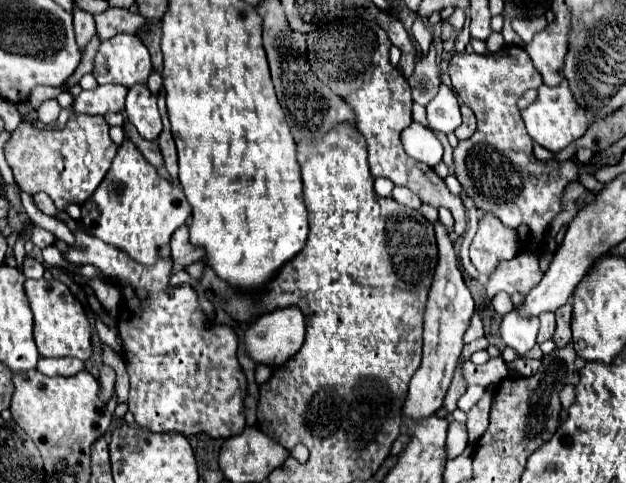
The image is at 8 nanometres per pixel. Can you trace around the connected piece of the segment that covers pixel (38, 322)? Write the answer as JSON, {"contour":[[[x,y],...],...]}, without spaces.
{"contour":[[[32,280],[24,282],[24,290],[34,314],[34,340],[38,352],[44,358],[78,358],[82,362],[90,360],[94,354],[92,346],[92,324],[88,320],[84,304],[70,292],[60,280]]]}

